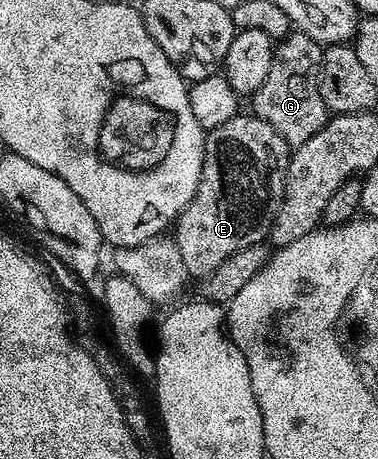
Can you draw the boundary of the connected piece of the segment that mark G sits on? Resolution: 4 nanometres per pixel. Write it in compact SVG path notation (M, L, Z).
M293 30L273 50L270 73L266 73L266 81L262 81L255 95L251 96L255 118L271 125L274 133L278 133L289 148L295 149L310 141L310 137L314 137L314 133L321 131L329 121L330 112L320 92L323 56L323 46L311 40L306 33Z

